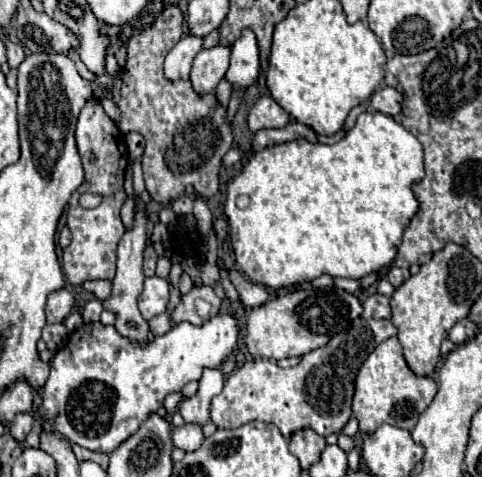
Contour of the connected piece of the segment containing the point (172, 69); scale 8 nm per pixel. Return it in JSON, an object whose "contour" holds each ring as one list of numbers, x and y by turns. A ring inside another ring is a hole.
{"contour":[[185,33,181,41,165,57,165,77,171,81,187,79,191,63,201,49,203,49,203,37,193,37,193,33]]}

